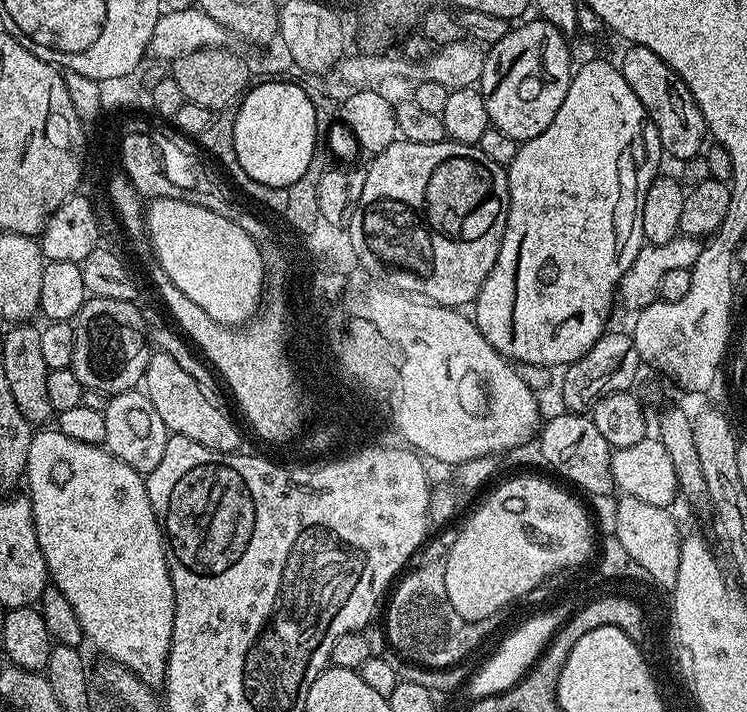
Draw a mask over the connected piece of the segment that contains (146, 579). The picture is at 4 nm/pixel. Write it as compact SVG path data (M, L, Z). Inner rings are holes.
M44 426L33 435L30 442L26 484L27 480L28 489L26 489L26 495L32 503L34 530L38 534L38 546L42 546L42 558L46 558L51 587L62 590L66 602L70 602L70 606L74 606L74 614L78 614L78 622L82 622L85 641L89 645L92 643L102 655L109 656L109 661L121 664L124 668L129 668L149 688L153 690L163 689L168 655L170 654L170 642L172 641L174 586L170 582L168 559L164 553L166 547L164 534L160 531L160 523L154 514L154 506L148 497L148 485L145 477L141 476L139 472L136 472L130 466L126 466L126 462L122 462L107 448L98 444L74 442L74 438L66 438L66 434L62 434L55 427Z

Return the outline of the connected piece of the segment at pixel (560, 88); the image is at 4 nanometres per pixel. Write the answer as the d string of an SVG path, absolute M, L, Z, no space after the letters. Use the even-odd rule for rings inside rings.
M533 18L529 24L519 24L508 31L502 42L487 49L478 87L484 95L491 127L523 142L538 138L554 122L554 114L558 114L558 106L562 106L562 98L570 90L574 63L568 53L569 37L550 22Z

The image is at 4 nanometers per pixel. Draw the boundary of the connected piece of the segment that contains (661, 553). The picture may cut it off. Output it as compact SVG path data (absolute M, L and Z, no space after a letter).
M621 495L616 504L616 529L614 535L627 554L638 562L654 578L661 589L671 590L678 578L680 565L680 541L682 531L671 516L671 511L662 506L650 506L633 496Z

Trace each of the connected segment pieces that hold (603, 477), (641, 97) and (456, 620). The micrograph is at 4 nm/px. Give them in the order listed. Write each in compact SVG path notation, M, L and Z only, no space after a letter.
M566 410L557 417L545 419L538 433L539 440L541 458L558 475L565 476L592 496L608 496L614 492L610 470L613 449L608 447L606 438L602 438L598 426L594 426L591 415Z
M628 44L625 52L618 59L618 67L626 82L630 82L630 90L638 94L638 102L646 110L646 114L654 122L658 130L660 147L668 152L677 162L695 160L701 155L700 147L706 141L706 125L702 118L702 110L698 110L698 102L694 102L694 94L678 78L678 74L654 50L646 50L646 46Z
M443 559L428 560L421 568L414 568L405 571L391 589L390 599L387 601L388 640L393 644L391 647L397 656L415 665L423 668L449 668L456 665L456 657L464 655L488 628L498 623L499 618L472 625L456 616L448 603L445 603L443 582L446 566Z

